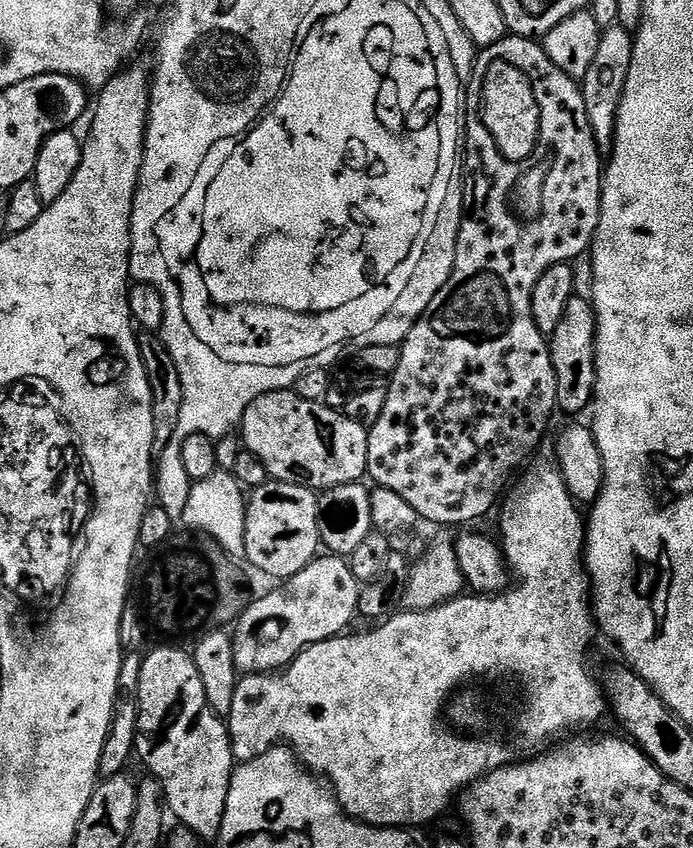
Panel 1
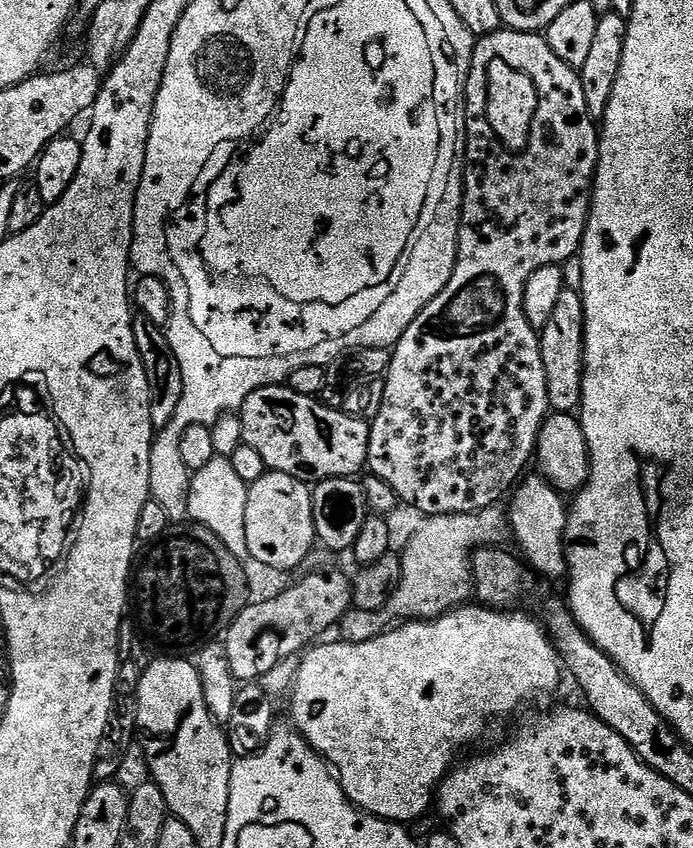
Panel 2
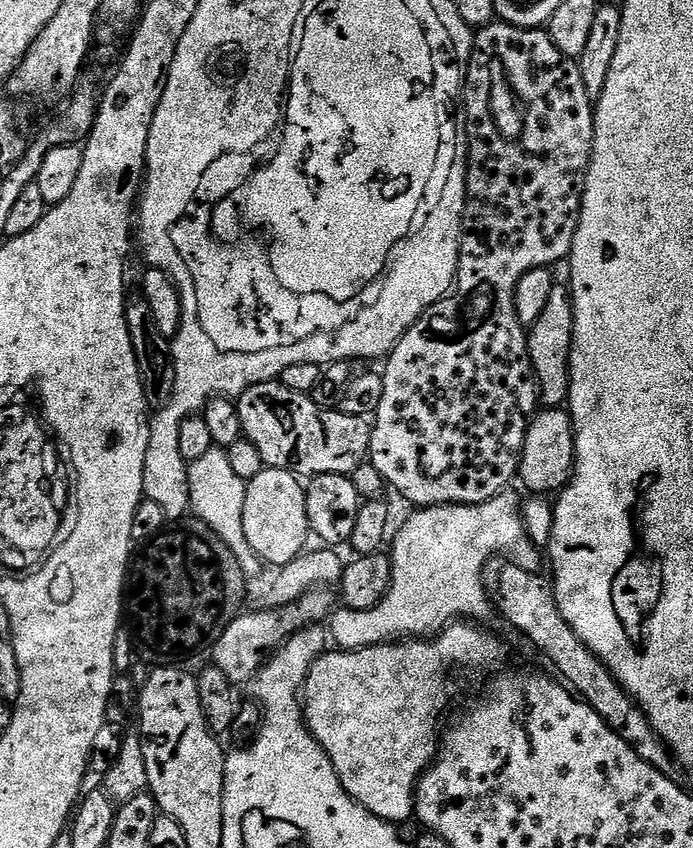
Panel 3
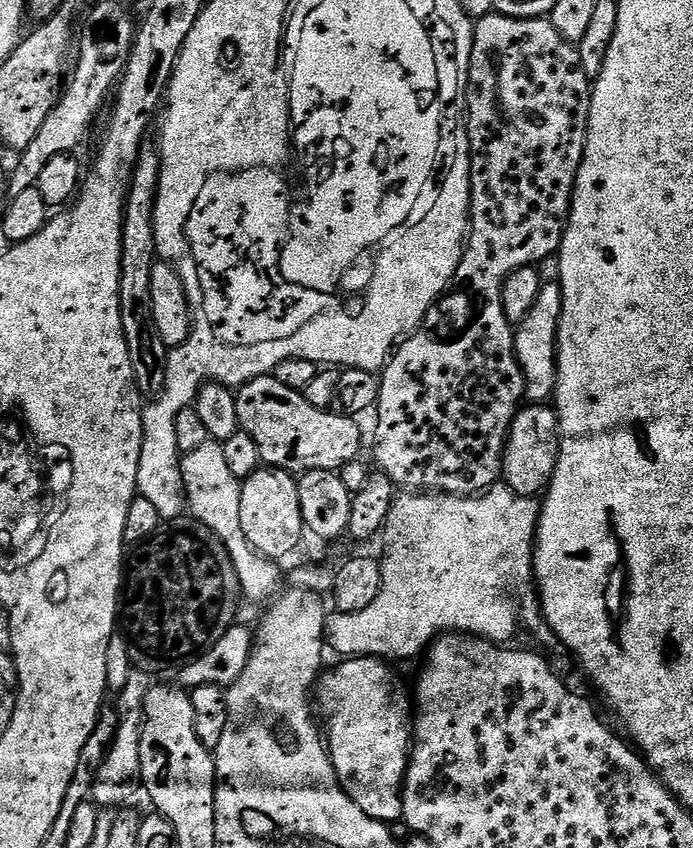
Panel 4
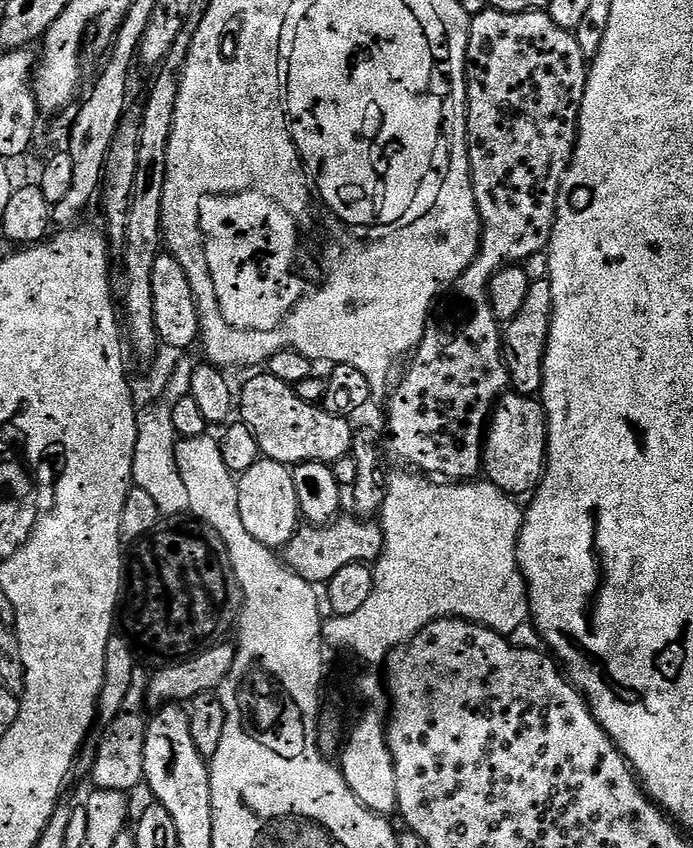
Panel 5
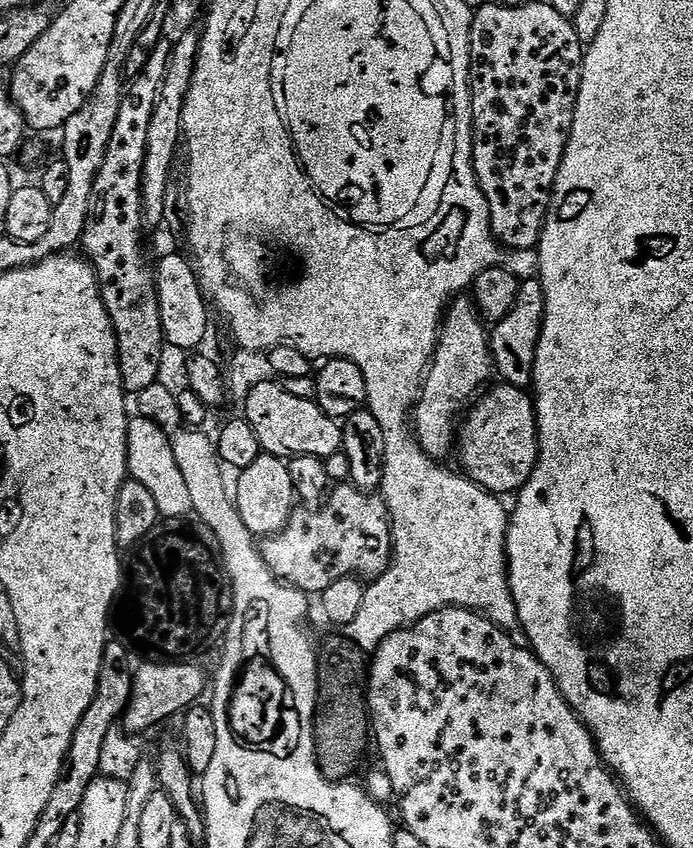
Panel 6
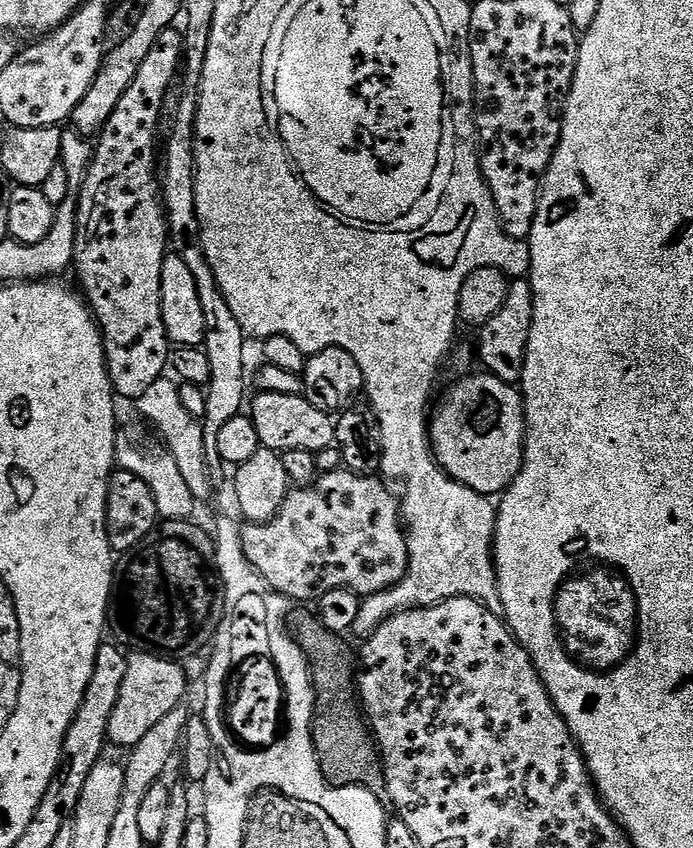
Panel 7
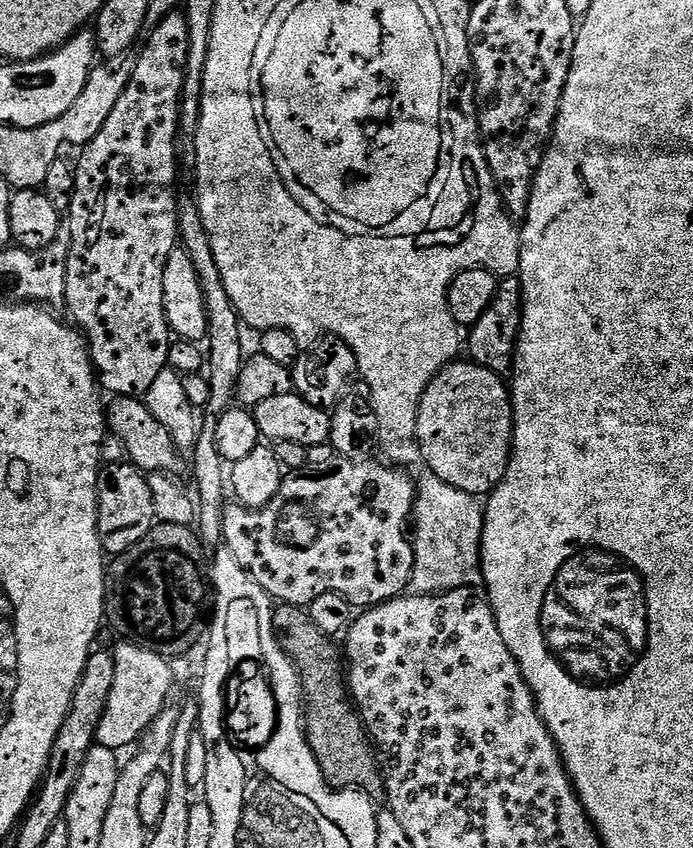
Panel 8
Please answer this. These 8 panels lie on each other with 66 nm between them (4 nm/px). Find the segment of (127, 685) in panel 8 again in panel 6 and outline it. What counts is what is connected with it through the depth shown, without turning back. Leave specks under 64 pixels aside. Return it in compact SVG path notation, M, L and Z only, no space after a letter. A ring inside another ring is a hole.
M152 662L156 664L144 664L135 669L136 677L132 687L132 697L128 702L128 709L122 717L122 728L129 734L141 734L148 732L155 724L168 720L171 716L179 717L188 711L193 704L201 699L204 692L204 672L196 662Z

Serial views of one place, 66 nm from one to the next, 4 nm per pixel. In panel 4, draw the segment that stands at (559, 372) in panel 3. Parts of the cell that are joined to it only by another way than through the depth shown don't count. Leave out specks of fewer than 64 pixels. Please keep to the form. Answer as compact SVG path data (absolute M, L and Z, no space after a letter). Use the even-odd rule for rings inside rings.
M559 283L541 284L529 313L515 325L516 361L524 375L524 399L528 404L548 404L556 391L556 335L562 318Z

